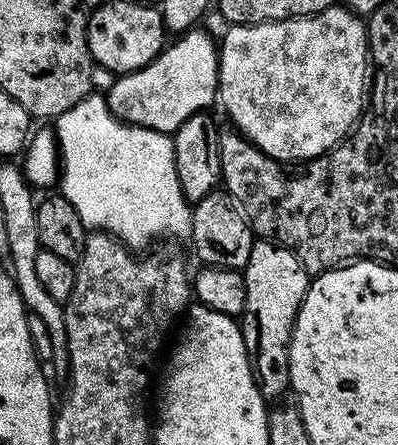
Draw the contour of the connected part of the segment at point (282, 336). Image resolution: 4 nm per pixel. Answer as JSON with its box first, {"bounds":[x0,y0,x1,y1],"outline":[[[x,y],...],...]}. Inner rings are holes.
{"bounds":[239,239,311,398],"outline":[[[258,239],[243,275],[247,286],[247,306],[239,323],[253,362],[257,384],[266,398],[281,396],[290,391],[289,347],[301,303],[311,283],[311,273],[289,248],[273,244],[270,240]]]}

